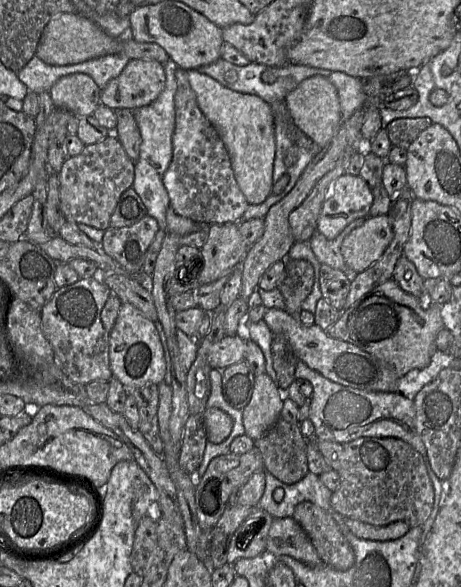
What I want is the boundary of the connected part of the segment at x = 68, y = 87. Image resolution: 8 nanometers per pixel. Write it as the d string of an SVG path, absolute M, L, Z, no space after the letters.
M83 73L61 77L49 91L55 107L69 111L77 118L93 115L101 104L101 89Z

